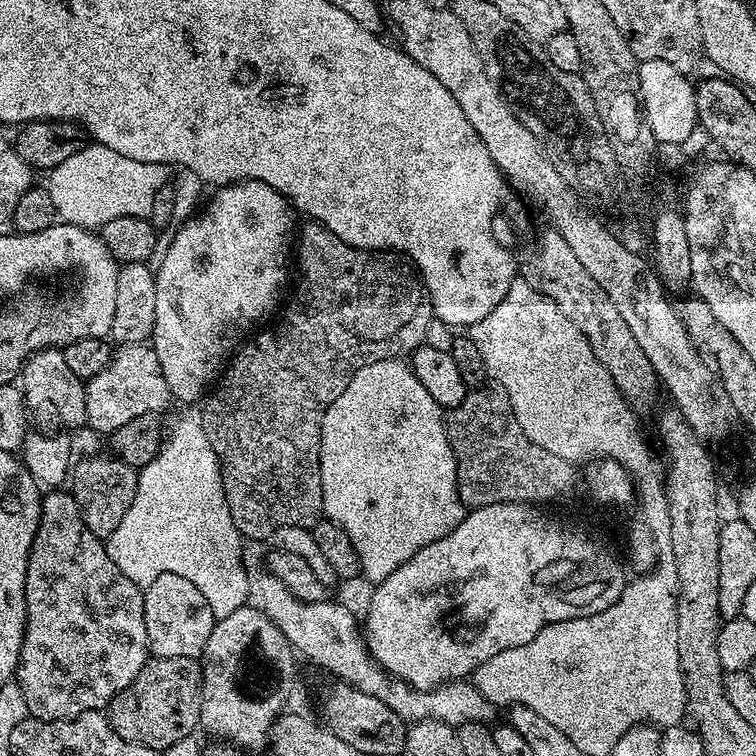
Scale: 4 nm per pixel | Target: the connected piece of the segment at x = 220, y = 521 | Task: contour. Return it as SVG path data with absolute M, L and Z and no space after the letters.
M199 419L196 420L180 420L172 428L172 433L163 437L158 454L151 460L147 466L139 469L138 472L138 490L134 502L130 502L130 510L126 510L126 518L122 518L122 522L118 522L118 530L116 535L107 537L106 547L110 558L116 560L116 565L122 568L132 580L141 586L147 586L150 582L154 582L154 578L158 574L182 574L186 578L186 582L194 582L194 586L198 586L198 590L204 592L206 602L210 606L210 610L216 617L225 616L226 614L234 614L234 610L245 607L244 592L246 596L246 581L249 579L249 569L244 569L244 560L240 557L240 548L236 543L241 543L242 537L240 531L234 526L232 515L228 509L228 503L224 497L224 487L222 486L222 478L220 477L220 460L214 454L214 450L210 446L210 438L206 438L206 430L203 423Z

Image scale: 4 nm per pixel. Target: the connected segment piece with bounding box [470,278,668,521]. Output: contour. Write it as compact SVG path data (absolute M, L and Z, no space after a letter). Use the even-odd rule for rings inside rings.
M523 278L513 279L506 290L506 298L482 318L482 322L471 325L470 335L482 353L482 362L486 362L489 377L506 390L508 401L512 407L518 426L542 450L550 450L550 454L558 454L558 458L566 458L573 462L580 460L595 461L597 458L616 460L627 470L629 476L635 478L638 489L638 500L644 503L648 511L647 519L663 521L668 514L668 504L664 500L664 489L661 481L652 476L644 476L652 468L652 456L648 453L648 444L640 433L640 424L636 421L633 405L624 399L616 389L610 374L594 358L594 350L590 350L590 342L584 335L534 286L530 286Z

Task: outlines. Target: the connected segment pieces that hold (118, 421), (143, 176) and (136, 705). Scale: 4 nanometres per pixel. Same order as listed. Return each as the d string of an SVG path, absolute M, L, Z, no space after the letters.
M147 343L126 344L113 351L112 359L98 374L90 377L84 386L86 396L86 424L96 432L110 434L118 426L126 426L142 414L156 414L170 401L158 354Z
M95 142L66 158L49 171L46 187L57 217L66 224L92 230L112 218L146 218L158 190L167 185L169 167L160 163L137 162Z
M197 657L149 659L138 678L108 703L106 715L114 734L126 742L167 750L181 738L193 735L200 724L204 670Z

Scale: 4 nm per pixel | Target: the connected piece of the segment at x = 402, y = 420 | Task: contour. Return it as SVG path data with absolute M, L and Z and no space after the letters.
M407 363L371 364L354 374L350 386L346 386L346 390L342 390L342 394L338 394L338 398L334 398L334 402L328 406L322 426L318 429L318 467L322 478L324 516L342 526L346 534L350 534L350 542L354 542L354 550L358 550L363 579L372 580L371 582L386 579L390 574L394 574L394 570L398 570L398 566L402 566L402 562L422 550L422 546L434 542L437 536L449 536L454 528L460 526L462 505L460 491L456 485L456 455L446 434L446 412L438 402L434 402L434 398L430 398L426 386L418 382Z

